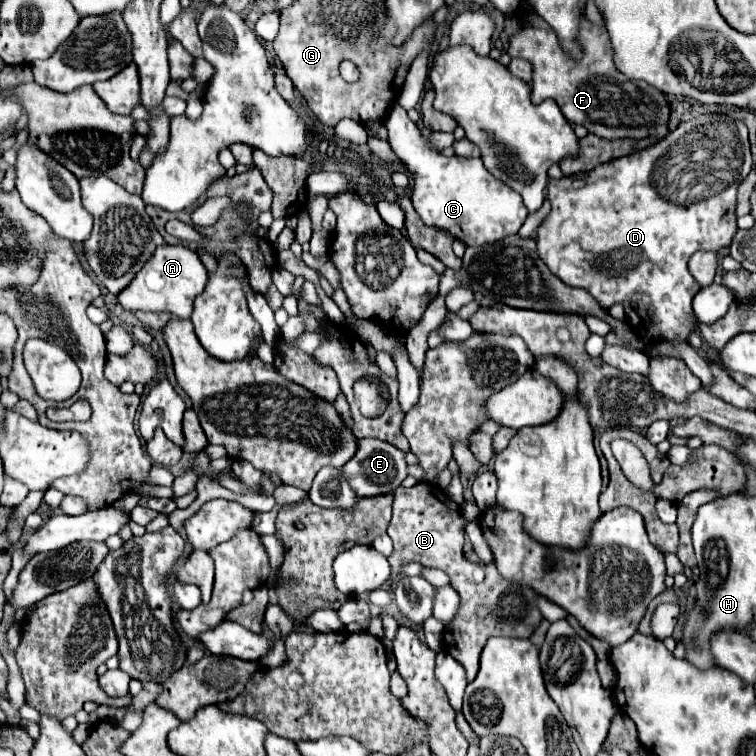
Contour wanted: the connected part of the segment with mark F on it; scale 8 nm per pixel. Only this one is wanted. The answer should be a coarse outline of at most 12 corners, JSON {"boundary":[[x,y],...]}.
{"boundary":[[536,12],[508,54],[532,62],[532,102],[606,140],[664,136],[666,96],[614,66],[582,18],[580,62]]}

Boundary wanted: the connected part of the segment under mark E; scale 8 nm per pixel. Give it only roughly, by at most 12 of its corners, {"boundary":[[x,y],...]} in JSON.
{"boundary":[[358,440],[342,474],[358,498],[394,492],[408,476],[404,452]]}

